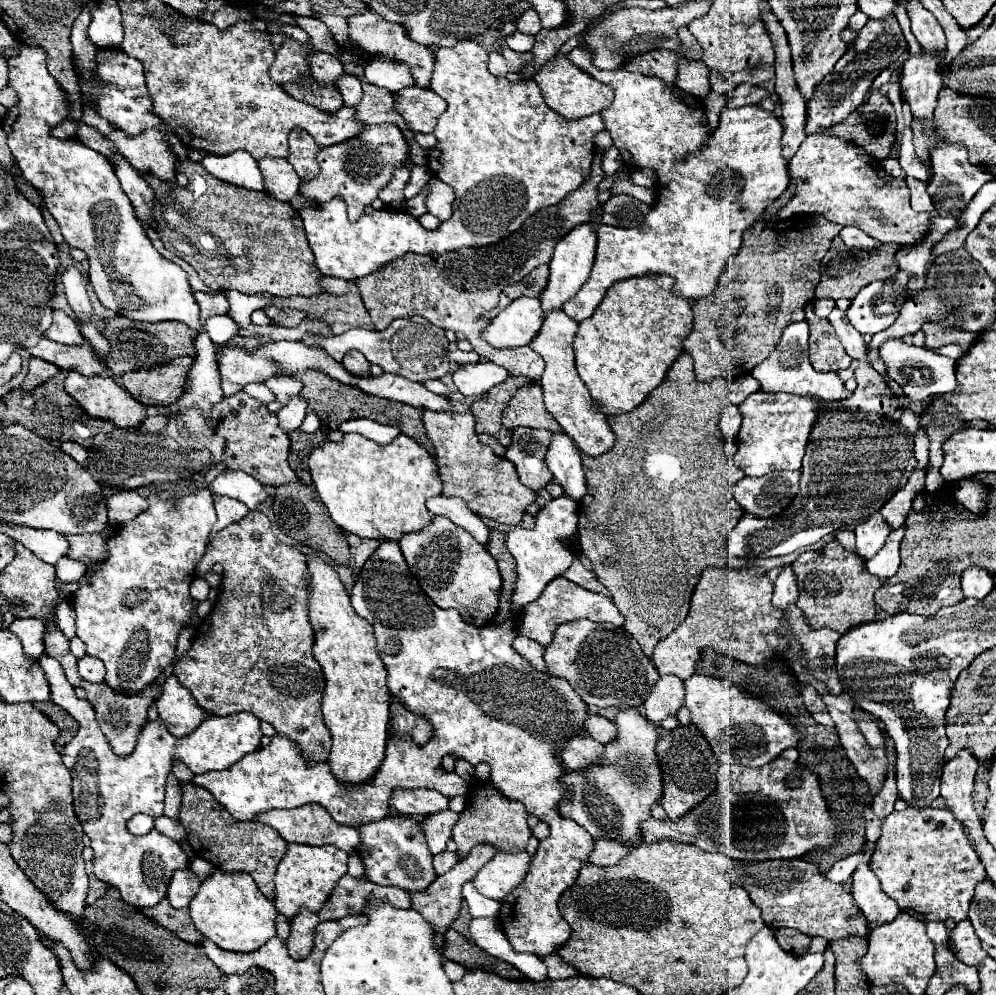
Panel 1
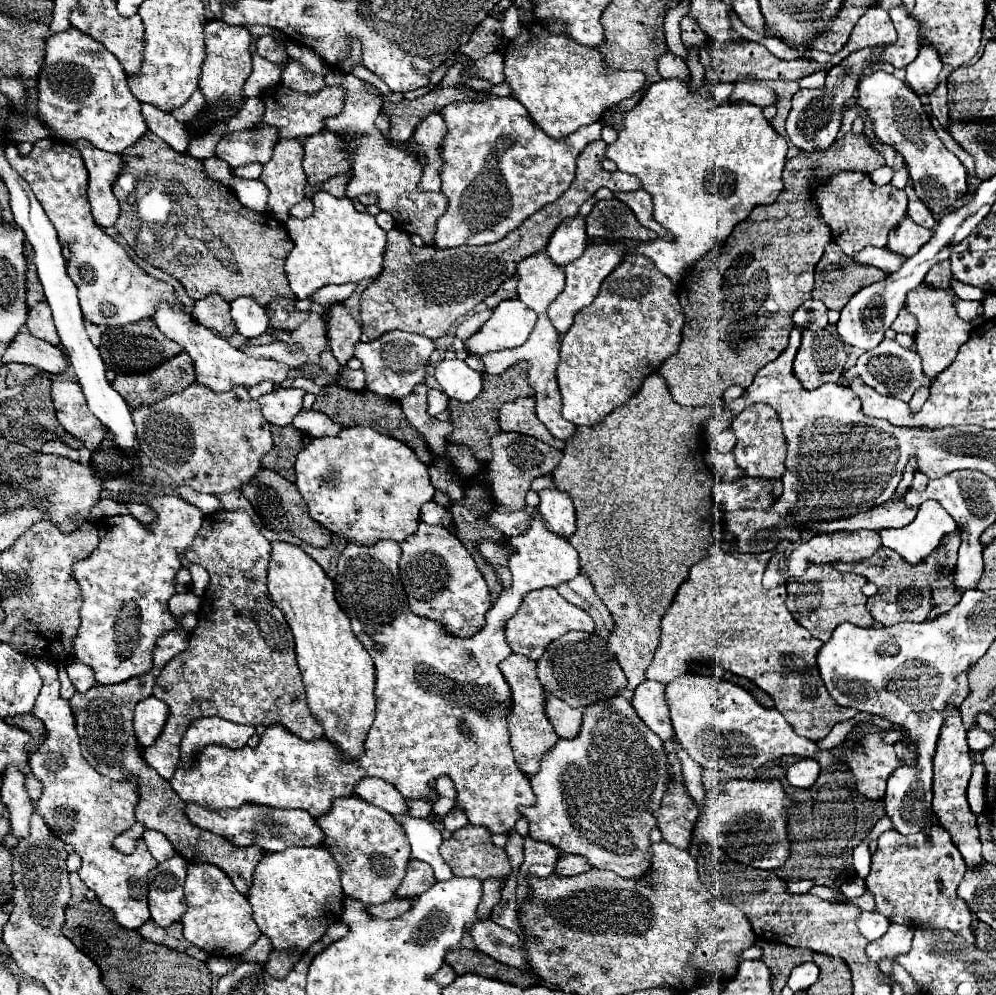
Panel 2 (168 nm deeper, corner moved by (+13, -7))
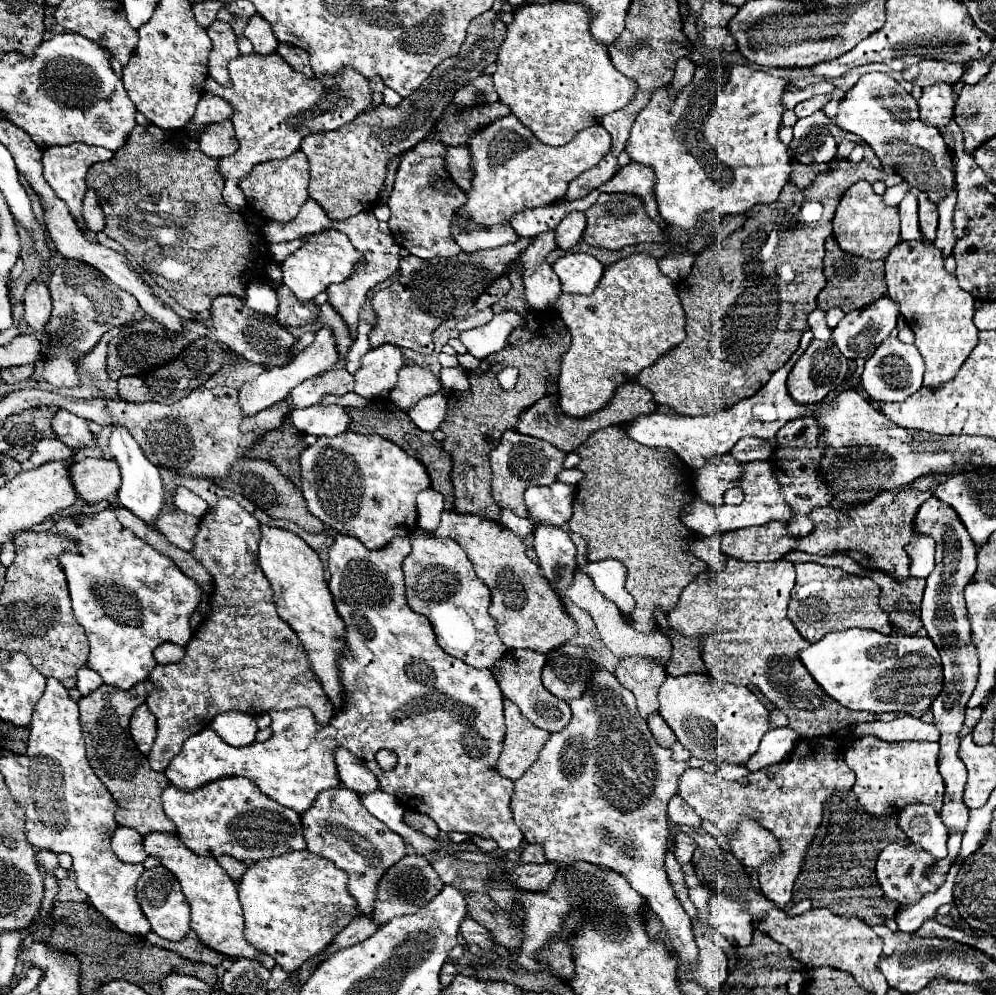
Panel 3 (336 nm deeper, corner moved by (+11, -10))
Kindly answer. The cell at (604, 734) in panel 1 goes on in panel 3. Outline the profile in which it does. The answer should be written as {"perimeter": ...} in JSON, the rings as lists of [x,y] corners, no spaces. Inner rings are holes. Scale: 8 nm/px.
{"perimeter":[[[513,649],[513,651],[507,651],[505,653],[505,661],[499,669],[499,687],[503,691],[503,695],[507,699],[511,699],[513,703],[519,705],[521,713],[531,721],[535,723],[537,727],[549,731],[549,733],[557,733],[561,729],[565,729],[569,725],[569,719],[571,719],[571,711],[569,711],[569,705],[561,699],[557,699],[555,695],[551,695],[543,683],[541,683],[541,669],[545,665],[545,655],[541,653],[535,653],[535,651],[519,651],[519,649]]]}

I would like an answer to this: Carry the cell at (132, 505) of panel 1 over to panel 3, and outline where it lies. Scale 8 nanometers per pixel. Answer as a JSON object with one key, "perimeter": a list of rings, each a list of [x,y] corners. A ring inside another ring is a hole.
{"perimeter":[[[161,513],[157,515],[153,525],[167,537],[167,541],[185,551],[193,547],[193,537],[199,529],[199,521],[193,515],[185,513]]]}

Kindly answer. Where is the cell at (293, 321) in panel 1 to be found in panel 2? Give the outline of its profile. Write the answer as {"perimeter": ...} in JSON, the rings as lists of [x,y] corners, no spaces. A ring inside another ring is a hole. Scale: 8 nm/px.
{"perimeter":[[[276,298],[268,305],[268,308],[273,308],[270,311],[273,314],[270,319],[272,328],[283,328],[293,332],[309,318],[309,312],[301,312],[295,308],[293,298]]]}

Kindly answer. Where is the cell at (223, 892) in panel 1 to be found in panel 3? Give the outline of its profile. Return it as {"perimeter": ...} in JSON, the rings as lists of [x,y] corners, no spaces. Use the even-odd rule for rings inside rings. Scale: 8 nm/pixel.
{"perimeter":[[[145,835],[143,837],[145,851],[153,857],[159,857],[161,863],[179,879],[183,895],[187,897],[191,905],[191,929],[197,933],[201,941],[205,941],[207,947],[213,951],[219,951],[227,957],[251,957],[263,963],[267,969],[275,965],[275,959],[269,955],[261,955],[253,945],[245,943],[243,931],[243,909],[237,899],[237,887],[229,879],[229,875],[219,867],[219,863],[213,857],[201,857],[193,851],[189,851],[177,835]]]}

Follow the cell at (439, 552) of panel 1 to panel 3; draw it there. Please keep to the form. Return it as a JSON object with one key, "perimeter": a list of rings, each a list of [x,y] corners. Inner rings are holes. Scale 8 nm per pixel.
{"perimeter":[[[429,533],[411,535],[411,553],[403,561],[405,595],[415,613],[425,615],[437,635],[437,643],[449,655],[471,667],[493,667],[505,653],[505,645],[497,635],[497,625],[489,615],[491,591],[481,583],[461,545],[453,539]]]}

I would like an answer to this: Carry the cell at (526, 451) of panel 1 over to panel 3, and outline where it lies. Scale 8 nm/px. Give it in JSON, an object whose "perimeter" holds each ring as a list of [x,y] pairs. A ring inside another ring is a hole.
{"perimeter":[[[513,429],[505,431],[501,443],[491,451],[489,461],[493,469],[493,499],[501,509],[511,509],[519,517],[529,517],[525,503],[523,503],[523,491],[531,485],[551,485],[555,483],[557,473],[563,469],[565,453],[557,447],[549,445],[547,441],[521,435]]]}

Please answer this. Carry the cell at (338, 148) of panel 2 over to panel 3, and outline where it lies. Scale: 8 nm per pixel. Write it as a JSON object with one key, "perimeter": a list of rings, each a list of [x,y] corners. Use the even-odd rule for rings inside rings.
{"perimeter":[[[487,11],[469,23],[467,39],[461,45],[459,55],[445,59],[437,65],[433,75],[421,83],[421,87],[401,101],[399,107],[375,107],[367,109],[357,119],[327,133],[315,133],[303,139],[301,151],[309,159],[309,197],[319,201],[329,219],[341,221],[361,211],[377,207],[377,195],[383,187],[387,161],[415,147],[425,135],[431,133],[441,111],[453,101],[453,95],[471,79],[483,75],[483,71],[497,59],[497,51],[505,39],[507,25],[497,13]]]}

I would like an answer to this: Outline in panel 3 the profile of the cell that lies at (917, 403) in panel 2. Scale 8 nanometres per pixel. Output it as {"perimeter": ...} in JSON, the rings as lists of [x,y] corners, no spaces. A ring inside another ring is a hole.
{"perimeter":[[[903,241],[889,251],[885,259],[885,281],[887,295],[901,305],[901,315],[915,333],[915,345],[925,359],[923,387],[939,389],[957,375],[977,345],[979,331],[973,325],[975,299],[959,287],[955,275],[945,271],[941,251],[923,241]]]}

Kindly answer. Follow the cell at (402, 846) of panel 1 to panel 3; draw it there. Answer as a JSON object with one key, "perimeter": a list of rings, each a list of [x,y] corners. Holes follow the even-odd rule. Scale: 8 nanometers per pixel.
{"perimeter":[[[345,787],[323,791],[313,807],[301,815],[303,833],[307,849],[321,857],[331,859],[339,869],[349,875],[347,889],[357,901],[357,909],[363,915],[371,915],[377,901],[377,883],[389,867],[407,855],[407,845],[401,835],[389,831],[385,823],[377,821],[365,807],[361,807],[361,797]]]}

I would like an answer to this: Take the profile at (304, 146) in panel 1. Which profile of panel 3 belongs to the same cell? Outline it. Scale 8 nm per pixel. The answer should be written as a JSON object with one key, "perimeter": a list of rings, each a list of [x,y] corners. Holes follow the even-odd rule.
{"perimeter":[[[295,151],[287,159],[275,159],[275,161],[255,165],[251,175],[241,179],[239,185],[245,191],[249,209],[253,209],[259,217],[287,223],[297,217],[301,205],[307,201],[307,181],[309,181],[309,173],[307,173],[305,153]]]}

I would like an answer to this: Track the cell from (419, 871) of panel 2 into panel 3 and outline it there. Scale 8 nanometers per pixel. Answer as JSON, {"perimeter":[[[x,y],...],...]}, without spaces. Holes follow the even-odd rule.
{"perimeter":[[[405,855],[395,867],[391,867],[381,883],[379,883],[379,893],[377,893],[377,901],[375,901],[375,913],[373,919],[377,919],[377,923],[387,923],[393,917],[401,917],[401,915],[409,915],[419,911],[421,907],[425,907],[425,903],[429,903],[439,891],[441,891],[441,877],[437,875],[437,871],[433,871],[431,863],[421,857],[421,855]]]}

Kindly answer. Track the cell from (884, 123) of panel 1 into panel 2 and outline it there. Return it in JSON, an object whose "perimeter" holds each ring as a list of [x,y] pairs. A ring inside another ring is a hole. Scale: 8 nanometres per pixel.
{"perimeter":[[[853,132],[845,134],[841,140],[827,152],[801,152],[799,156],[787,160],[783,170],[783,192],[769,206],[757,206],[751,216],[735,226],[727,236],[723,248],[715,246],[691,268],[689,274],[679,282],[679,300],[685,310],[685,328],[679,350],[669,356],[657,370],[665,378],[667,388],[675,402],[681,406],[709,406],[723,400],[723,394],[729,386],[747,388],[753,382],[753,376],[769,362],[773,362],[783,348],[789,344],[789,332],[793,330],[793,312],[811,298],[813,274],[823,248],[831,242],[831,230],[825,220],[819,218],[817,208],[813,206],[813,190],[817,182],[827,182],[843,170],[861,170],[871,174],[875,168],[885,166],[885,158],[873,150],[863,134],[855,136]]]}

